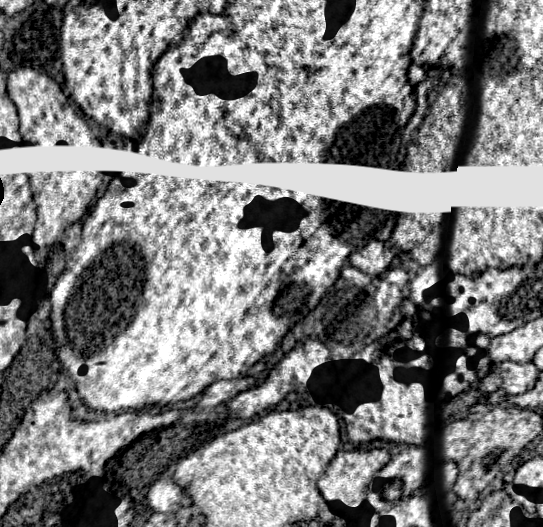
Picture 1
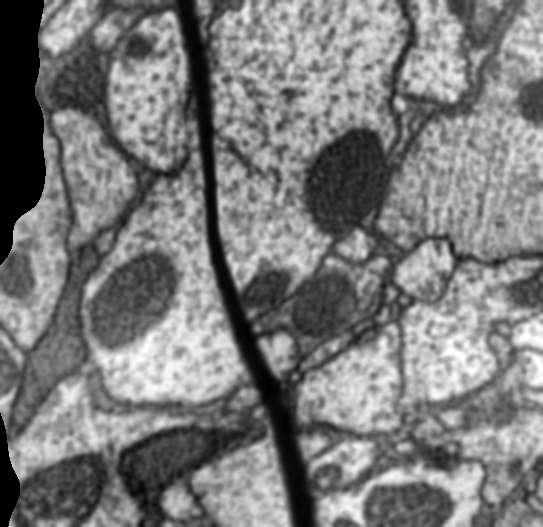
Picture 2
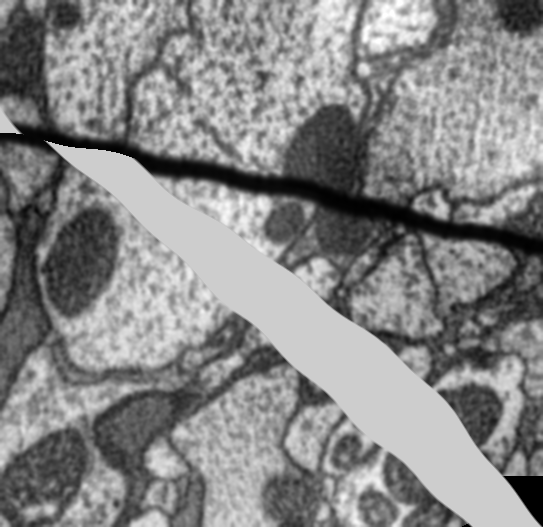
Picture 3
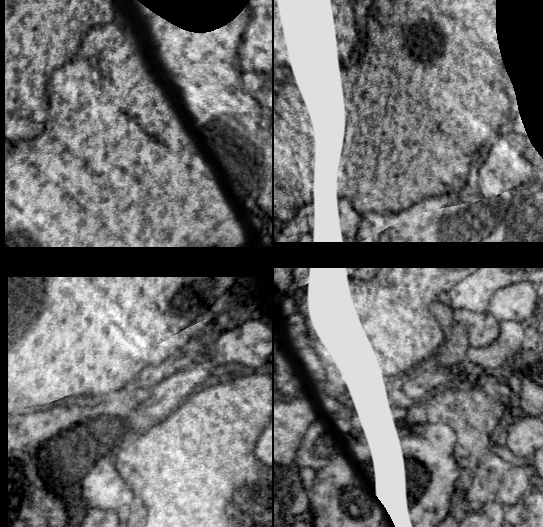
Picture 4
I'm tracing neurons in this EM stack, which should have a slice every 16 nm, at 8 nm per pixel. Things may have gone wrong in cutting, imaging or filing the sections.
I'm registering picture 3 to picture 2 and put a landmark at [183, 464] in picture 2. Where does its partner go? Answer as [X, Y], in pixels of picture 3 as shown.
[158, 424]

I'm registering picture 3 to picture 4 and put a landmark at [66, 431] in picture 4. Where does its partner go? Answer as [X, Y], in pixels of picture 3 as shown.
[120, 405]

